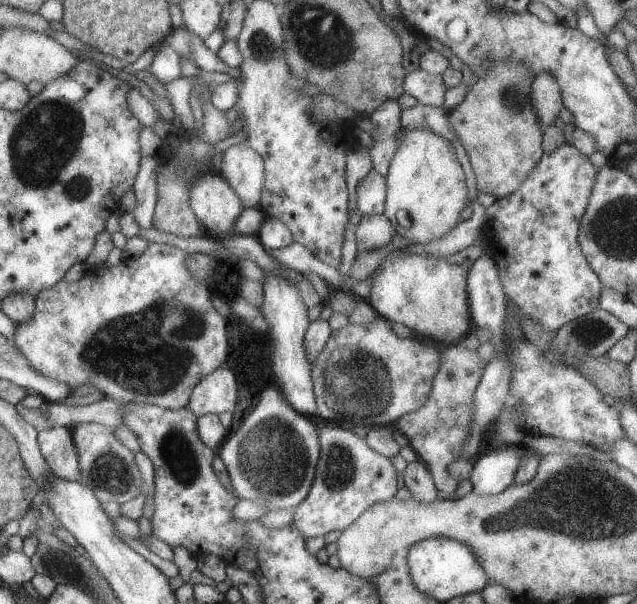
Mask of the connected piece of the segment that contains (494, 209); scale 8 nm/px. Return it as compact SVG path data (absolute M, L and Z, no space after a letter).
M563 144L557 151L541 156L537 167L529 173L529 177L519 185L515 193L496 199L486 207L488 218L485 234L490 238L487 252L497 263L499 279L505 287L507 297L513 299L513 303L521 308L525 317L539 323L545 331L551 333L599 308L599 297L604 285L585 259L578 240L580 221L587 209L597 179L597 170L598 167L591 163L589 156L575 146Z

